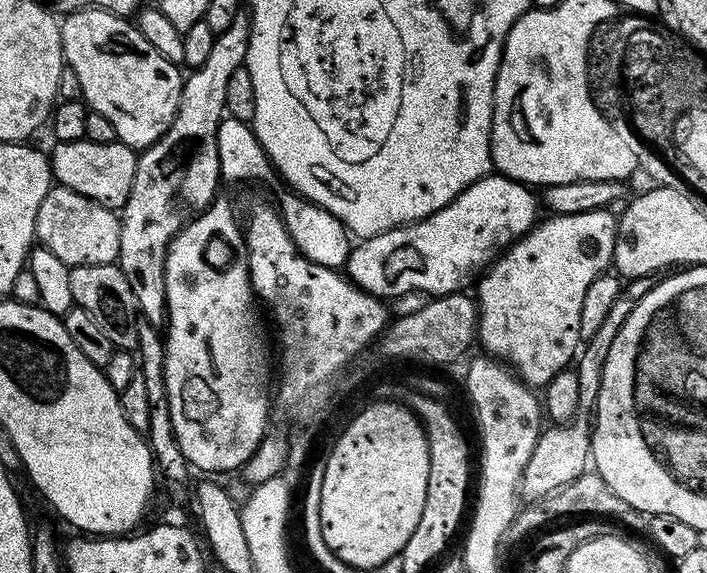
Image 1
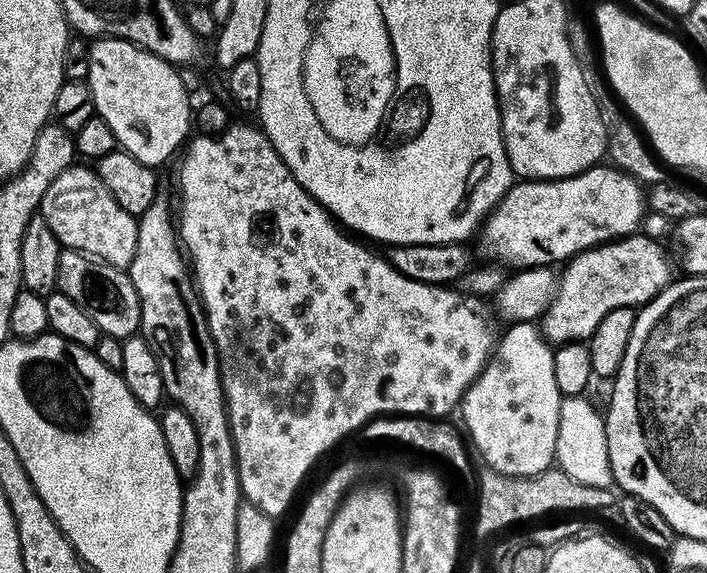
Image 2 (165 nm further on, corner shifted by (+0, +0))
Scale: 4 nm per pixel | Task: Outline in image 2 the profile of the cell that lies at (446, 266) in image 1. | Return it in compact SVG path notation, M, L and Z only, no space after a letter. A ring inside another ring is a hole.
M615 166L604 167L588 168L564 180L513 183L478 233L487 259L512 270L556 266L588 248L633 235L646 213L645 189L636 177Z

